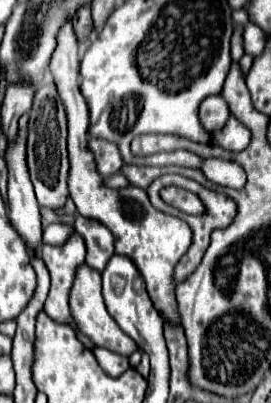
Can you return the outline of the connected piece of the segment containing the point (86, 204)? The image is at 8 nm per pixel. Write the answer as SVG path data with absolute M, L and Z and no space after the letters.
M71 24L63 26L63 30L59 32L59 48L55 48L49 70L53 74L55 86L61 94L61 100L67 110L67 120L69 120L69 146L67 148L69 148L69 162L71 162L71 200L75 202L77 212L83 218L97 220L111 230L111 234L115 236L115 254L131 258L131 262L137 266L137 270L141 272L147 284L149 298L153 300L161 318L167 320L169 324L181 326L181 316L179 316L177 300L175 300L173 274L175 274L177 262L191 246L191 228L181 218L153 208L143 188L127 186L127 188L115 190L115 188L105 186L103 182L105 178L97 172L93 152L87 146L89 108L79 90L79 54L77 54L77 42L75 42Z

